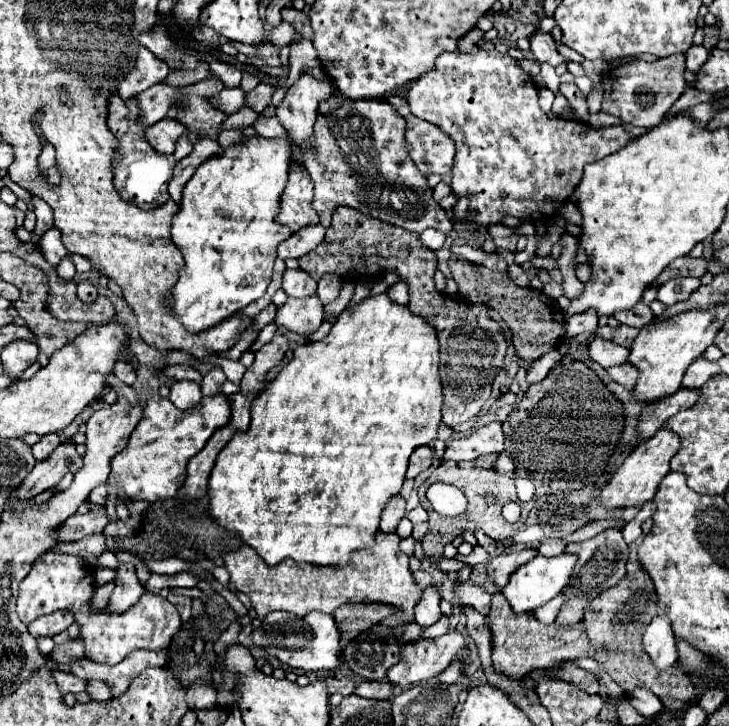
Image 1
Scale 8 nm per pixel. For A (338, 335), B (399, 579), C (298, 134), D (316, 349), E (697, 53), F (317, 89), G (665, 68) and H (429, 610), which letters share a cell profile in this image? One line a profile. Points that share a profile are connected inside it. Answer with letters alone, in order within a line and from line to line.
A D
B
C F
E
G
H

